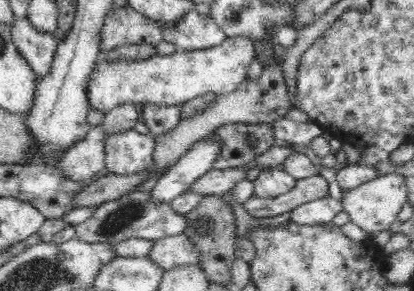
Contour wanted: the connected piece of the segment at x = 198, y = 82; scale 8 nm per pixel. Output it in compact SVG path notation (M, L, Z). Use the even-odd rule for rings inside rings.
M226 37L221 45L215 47L179 50L163 56L156 54L139 62L103 62L100 58L90 77L90 108L106 114L123 103L181 106L208 94L217 97L232 93L246 81L250 64L255 58L255 43L251 37Z

